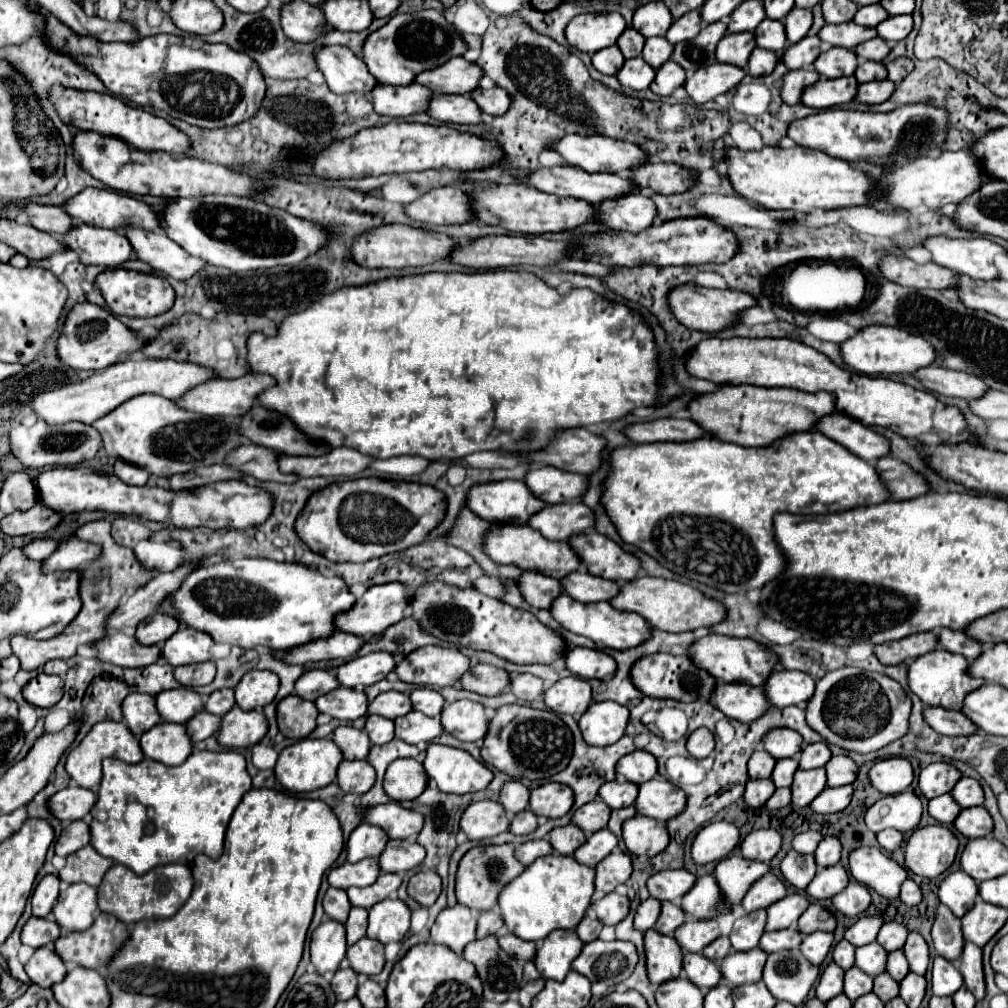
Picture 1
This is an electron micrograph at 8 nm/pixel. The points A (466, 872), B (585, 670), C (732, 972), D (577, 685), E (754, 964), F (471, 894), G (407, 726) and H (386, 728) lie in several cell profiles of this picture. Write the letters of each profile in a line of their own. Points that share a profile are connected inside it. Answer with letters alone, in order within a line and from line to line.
A F
B
C E
D
G
H

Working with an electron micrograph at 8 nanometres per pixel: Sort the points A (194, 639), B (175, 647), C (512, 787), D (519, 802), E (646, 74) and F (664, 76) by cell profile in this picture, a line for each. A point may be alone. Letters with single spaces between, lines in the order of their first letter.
A B
C D
E
F

